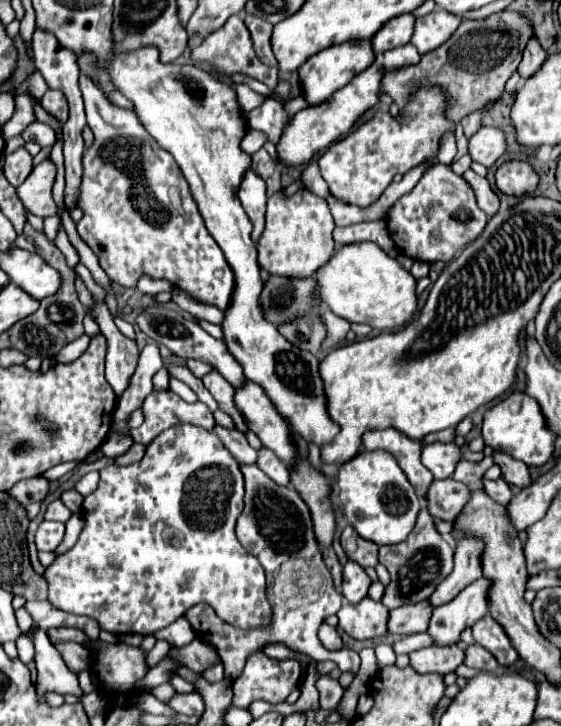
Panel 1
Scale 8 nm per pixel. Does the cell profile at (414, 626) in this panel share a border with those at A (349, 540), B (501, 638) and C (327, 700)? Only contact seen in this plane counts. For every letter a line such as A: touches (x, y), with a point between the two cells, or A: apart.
A: apart
B: apart
C: apart

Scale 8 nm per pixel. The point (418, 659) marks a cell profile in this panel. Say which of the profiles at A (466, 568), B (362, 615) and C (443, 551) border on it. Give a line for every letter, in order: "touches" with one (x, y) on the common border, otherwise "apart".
A: apart
B: apart
C: apart

